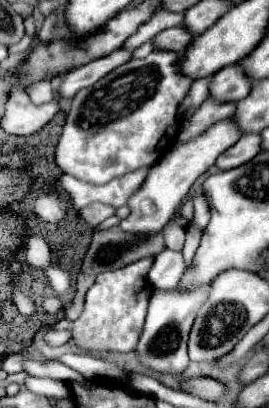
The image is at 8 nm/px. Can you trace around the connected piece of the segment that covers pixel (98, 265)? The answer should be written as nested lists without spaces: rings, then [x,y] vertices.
[[[116,226],[114,228],[108,228],[108,230],[102,230],[102,232],[94,232],[92,242],[90,242],[90,248],[84,254],[84,260],[82,260],[82,266],[80,266],[80,274],[78,274],[78,280],[76,280],[74,300],[72,300],[72,304],[68,308],[64,308],[66,318],[68,320],[74,320],[74,318],[80,316],[82,304],[84,304],[84,294],[94,284],[94,278],[98,276],[98,272],[122,268],[122,266],[126,266],[126,264],[130,264],[134,260],[140,260],[140,258],[146,258],[146,256],[156,256],[162,250],[164,250],[162,234],[154,234],[154,238],[146,238],[146,242],[142,242],[142,238],[126,238],[126,234],[122,234],[122,230],[118,230]]]

